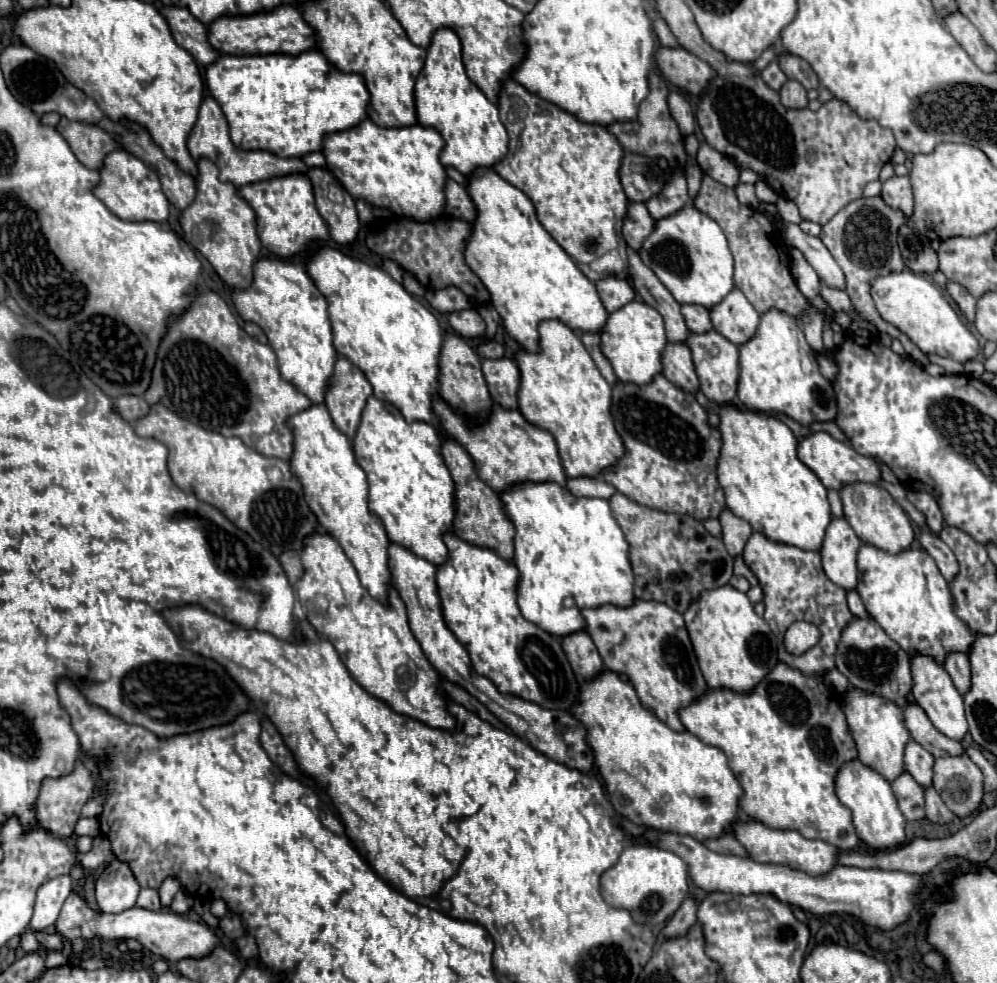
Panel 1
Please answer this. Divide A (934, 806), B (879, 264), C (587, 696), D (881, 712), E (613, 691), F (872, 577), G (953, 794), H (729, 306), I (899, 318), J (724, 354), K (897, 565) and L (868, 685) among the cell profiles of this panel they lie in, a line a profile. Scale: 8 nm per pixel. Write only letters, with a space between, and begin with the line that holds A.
A
B
C E
D
F K
G
H
I
J
L

